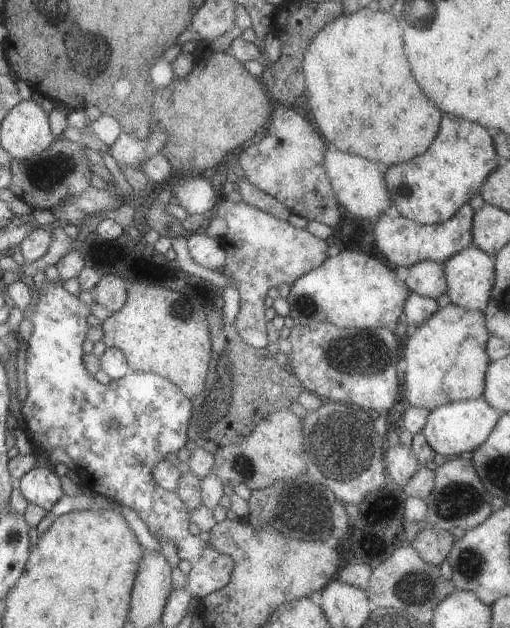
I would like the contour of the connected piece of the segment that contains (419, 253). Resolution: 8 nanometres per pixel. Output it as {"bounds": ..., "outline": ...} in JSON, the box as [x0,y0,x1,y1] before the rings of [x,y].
{"bounds":[373,203,474,267],"outline":[[[469,203],[463,204],[449,220],[432,225],[422,225],[401,215],[394,218],[383,213],[373,226],[373,241],[379,252],[385,256],[385,260],[395,267],[409,267],[425,260],[442,264],[463,248],[473,246],[471,236],[473,215],[474,211]]]}

